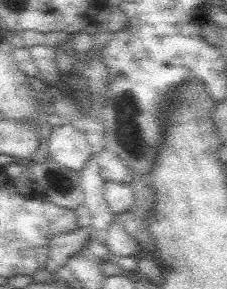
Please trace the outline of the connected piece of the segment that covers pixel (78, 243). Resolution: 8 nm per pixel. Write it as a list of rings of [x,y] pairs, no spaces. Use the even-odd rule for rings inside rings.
[[[80,227],[71,232],[60,232],[51,237],[49,260],[46,269],[55,273],[67,265],[73,254],[87,248],[89,235],[94,231],[88,227]]]

